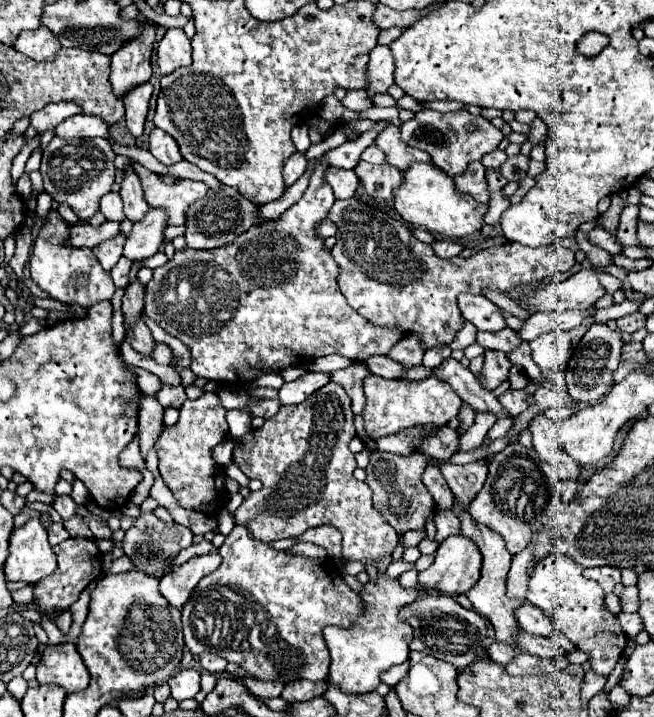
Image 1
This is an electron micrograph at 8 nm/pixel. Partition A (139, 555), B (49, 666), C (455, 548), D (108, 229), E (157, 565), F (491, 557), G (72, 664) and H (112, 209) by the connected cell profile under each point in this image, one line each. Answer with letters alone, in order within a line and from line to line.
A E
B G
C
D
F
H

